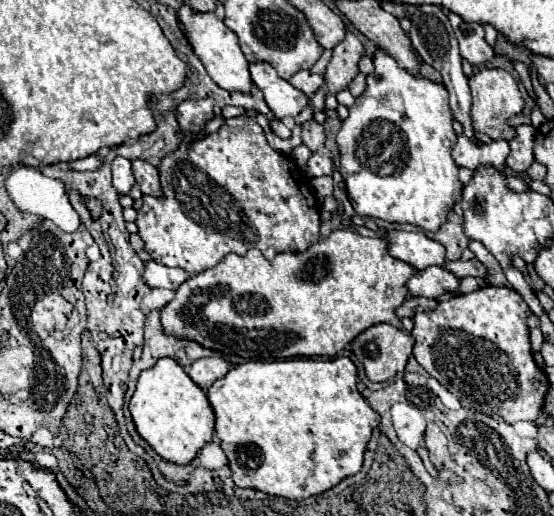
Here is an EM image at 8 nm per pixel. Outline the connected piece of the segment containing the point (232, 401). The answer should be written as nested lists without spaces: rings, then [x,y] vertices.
[[[349,358],[245,362],[215,380],[207,390],[207,400],[215,412],[215,434],[229,460],[233,482],[239,488],[253,488],[291,500],[321,494],[343,478],[357,474],[363,466],[363,452],[371,430],[379,426],[379,414],[357,390],[357,368]]]

